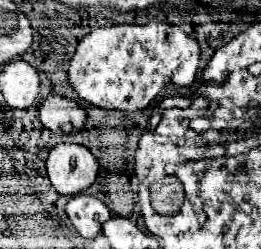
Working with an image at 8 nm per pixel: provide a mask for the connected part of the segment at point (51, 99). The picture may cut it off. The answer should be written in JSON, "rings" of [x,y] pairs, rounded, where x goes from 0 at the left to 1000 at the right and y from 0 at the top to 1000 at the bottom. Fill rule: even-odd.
{"rings":[[[192,378],[146,434],[146,466],[176,514],[207,538],[238,538],[245,498],[276,498],[284,522],[314,522],[330,498],[330,434],[314,434],[291,402]]]}

